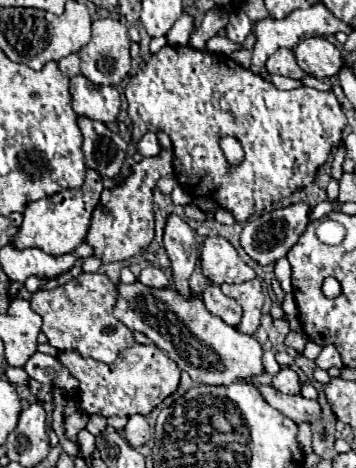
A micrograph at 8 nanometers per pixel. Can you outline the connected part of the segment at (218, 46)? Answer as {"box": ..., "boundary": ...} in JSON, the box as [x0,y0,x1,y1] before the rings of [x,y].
{"box":[204,36,242,56],"boundary":[[[214,36],[214,38],[210,38],[210,40],[208,40],[208,44],[206,44],[206,48],[204,48],[204,50],[214,52],[214,54],[224,54],[224,56],[230,56],[232,52],[236,52],[236,50],[240,50],[240,48],[242,48],[242,46],[238,46],[236,42],[228,40],[228,38]]]}

